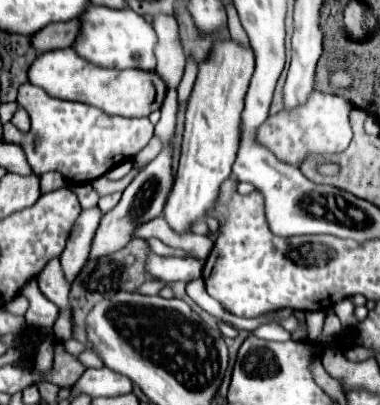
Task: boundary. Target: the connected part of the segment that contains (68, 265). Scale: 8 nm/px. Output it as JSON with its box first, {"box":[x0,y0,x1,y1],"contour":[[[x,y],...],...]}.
{"box":[60,207,102,283],"contour":[[[98,207],[92,209],[82,209],[80,217],[76,219],[72,233],[68,237],[66,249],[60,257],[62,263],[62,271],[66,275],[66,279],[72,283],[78,275],[78,271],[82,269],[82,265],[88,259],[90,253],[90,243],[94,239],[94,231],[98,229],[98,223],[102,219],[102,211]]]}

